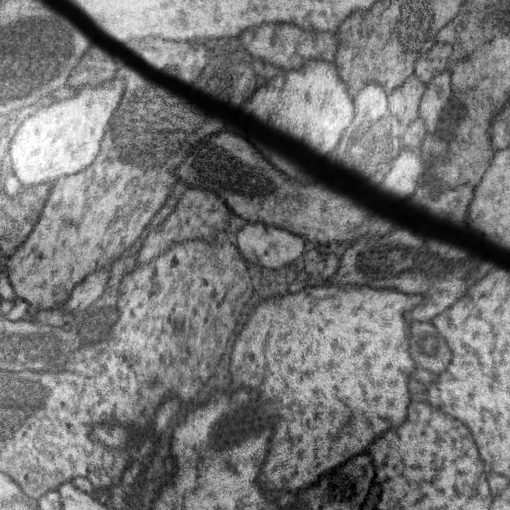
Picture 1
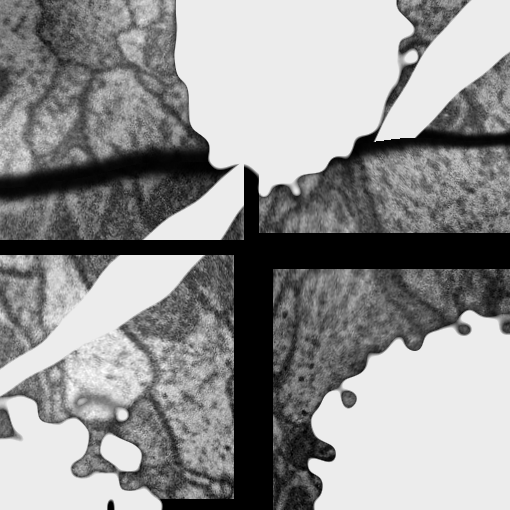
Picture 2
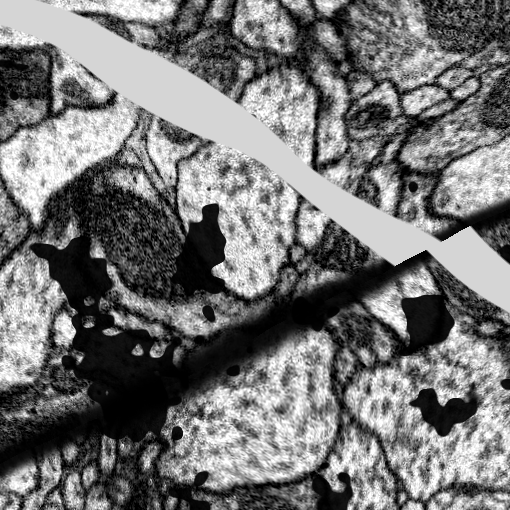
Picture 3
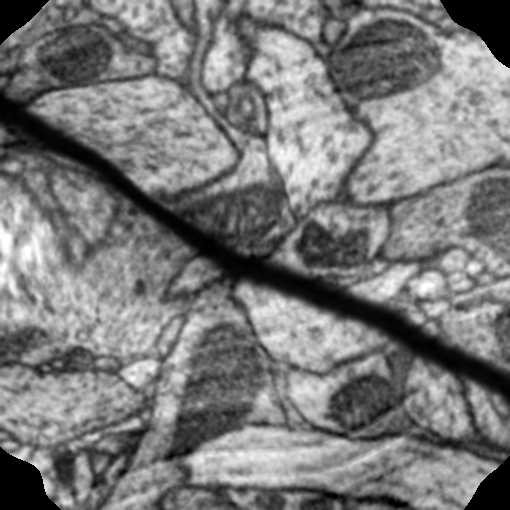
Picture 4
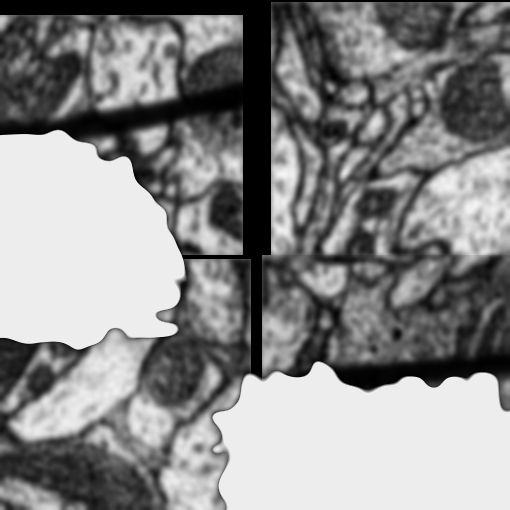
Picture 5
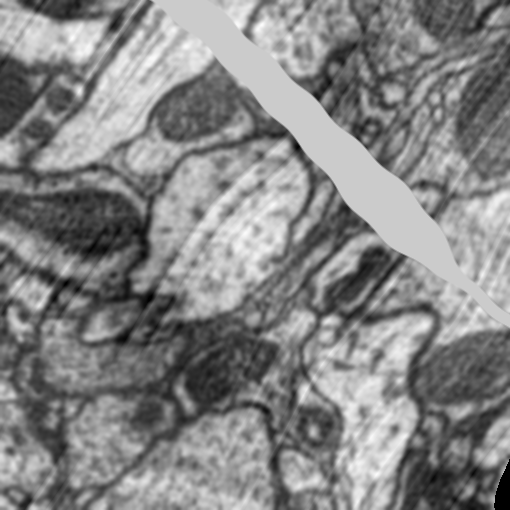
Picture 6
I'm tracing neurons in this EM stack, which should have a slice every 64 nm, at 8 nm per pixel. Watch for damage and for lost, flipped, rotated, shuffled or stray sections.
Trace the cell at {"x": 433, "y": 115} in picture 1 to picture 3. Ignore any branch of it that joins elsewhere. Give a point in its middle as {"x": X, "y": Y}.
{"x": 470, "y": 87}

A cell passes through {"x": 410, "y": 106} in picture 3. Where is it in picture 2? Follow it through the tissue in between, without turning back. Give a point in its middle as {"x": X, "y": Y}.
{"x": 146, "y": 6}

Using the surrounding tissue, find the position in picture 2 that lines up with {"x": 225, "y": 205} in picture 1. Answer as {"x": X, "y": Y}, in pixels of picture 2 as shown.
{"x": 264, "y": 212}

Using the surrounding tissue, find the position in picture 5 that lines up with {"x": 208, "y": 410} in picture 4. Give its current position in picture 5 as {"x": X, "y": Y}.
{"x": 63, "y": 468}

